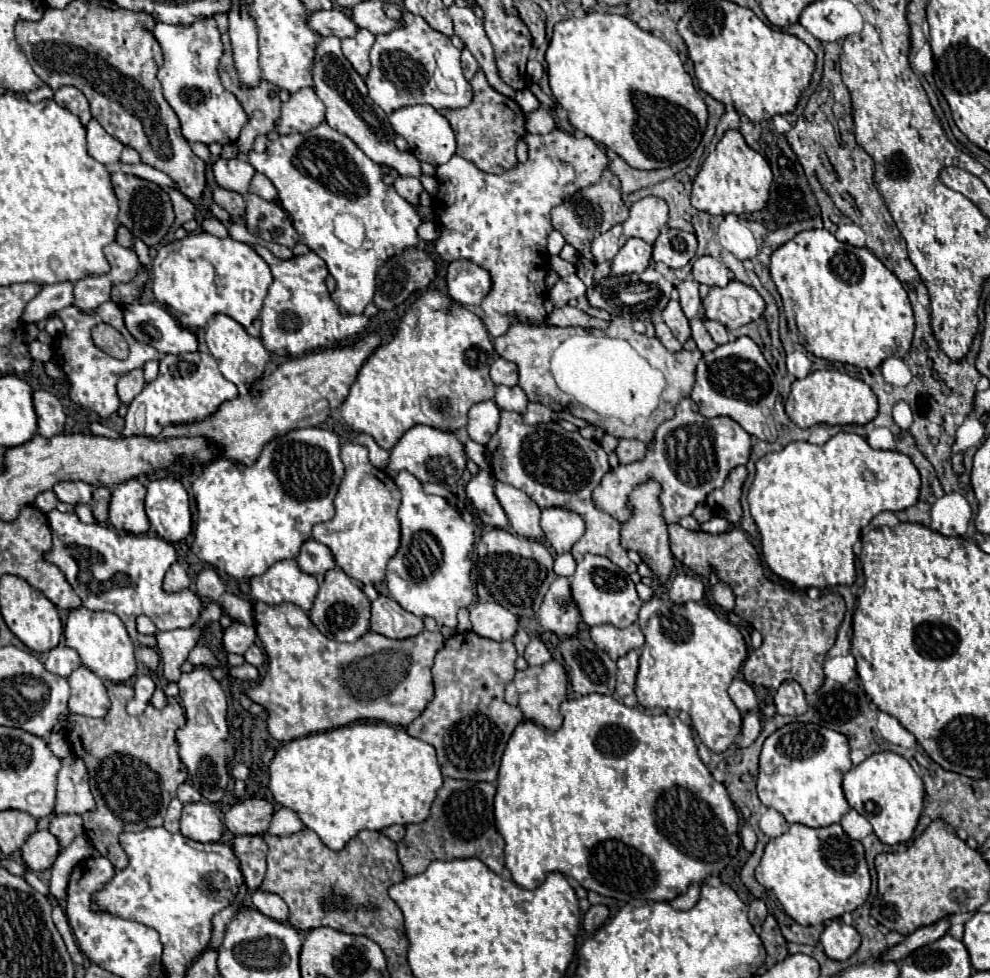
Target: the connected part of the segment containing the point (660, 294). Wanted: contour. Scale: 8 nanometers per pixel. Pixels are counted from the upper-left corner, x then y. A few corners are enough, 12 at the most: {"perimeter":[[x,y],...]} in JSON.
{"perimeter":[[579,260],[587,300],[611,316],[651,320],[673,284],[655,268],[591,286],[593,262]]}

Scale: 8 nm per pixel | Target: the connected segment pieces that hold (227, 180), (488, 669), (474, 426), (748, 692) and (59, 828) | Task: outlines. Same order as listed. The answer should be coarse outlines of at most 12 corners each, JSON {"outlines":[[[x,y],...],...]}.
{"outlines":[[[219,158],[213,164],[221,188],[247,194],[255,168]],[[457,632],[407,734],[443,776],[497,780],[523,720],[503,700],[517,650]],[[493,400],[473,404],[467,432],[483,444],[497,430],[499,408]],[[735,678],[729,696],[745,716],[757,708],[751,684]],[[67,814],[53,818],[49,832],[65,850],[83,834],[83,818]]]}

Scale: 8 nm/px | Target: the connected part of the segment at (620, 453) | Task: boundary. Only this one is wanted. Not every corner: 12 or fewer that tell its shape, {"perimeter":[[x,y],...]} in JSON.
{"perimeter":[[619,440],[615,450],[619,464],[645,458],[645,444]]}

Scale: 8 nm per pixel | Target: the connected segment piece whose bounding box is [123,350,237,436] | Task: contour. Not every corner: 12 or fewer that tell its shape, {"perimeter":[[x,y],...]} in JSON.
{"perimeter":[[209,352],[165,354],[123,436],[157,436],[237,398]]}

